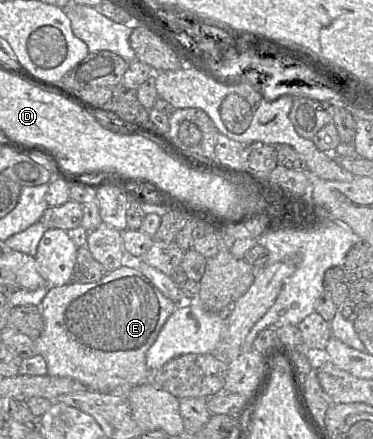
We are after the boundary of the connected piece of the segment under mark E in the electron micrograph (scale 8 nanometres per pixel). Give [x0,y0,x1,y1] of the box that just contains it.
[35,265,177,396]

